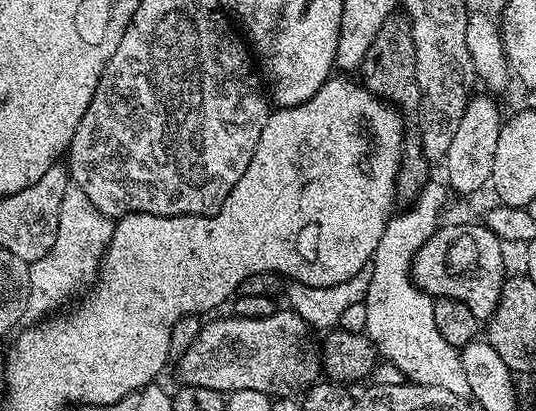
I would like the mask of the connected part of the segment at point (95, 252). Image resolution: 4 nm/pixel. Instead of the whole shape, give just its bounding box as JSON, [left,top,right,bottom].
[26,182,115,322]

